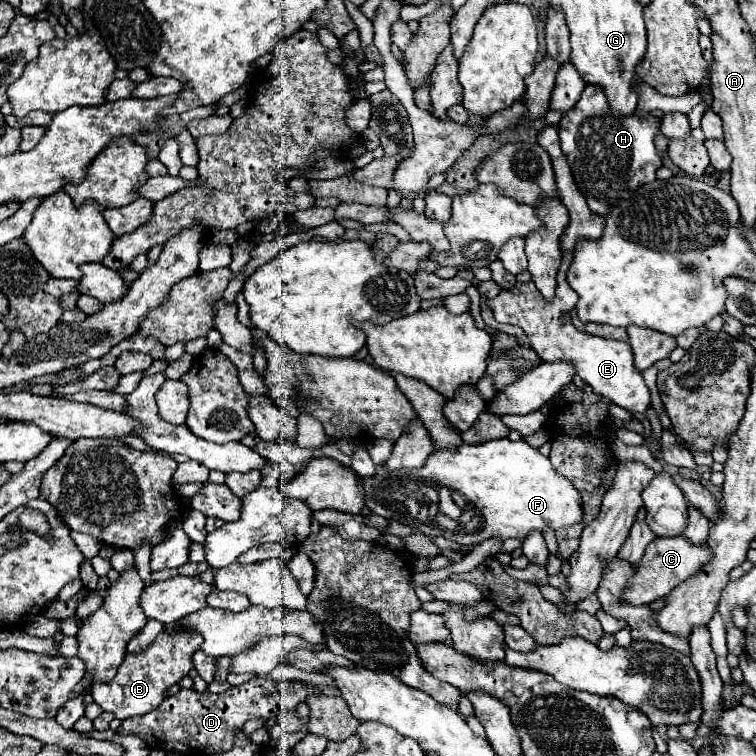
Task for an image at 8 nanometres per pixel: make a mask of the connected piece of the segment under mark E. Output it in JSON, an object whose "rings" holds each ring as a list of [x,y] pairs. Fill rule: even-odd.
{"rings":[[[573,252],[563,254],[563,262],[557,274],[557,292],[553,300],[545,300],[533,282],[517,284],[513,290],[501,290],[499,296],[489,300],[495,320],[501,324],[515,324],[523,328],[531,346],[535,348],[535,352],[541,356],[543,362],[557,362],[557,360],[573,362],[579,378],[583,378],[583,382],[589,384],[595,390],[595,394],[609,398],[611,402],[619,404],[631,414],[645,414],[651,402],[651,394],[649,388],[645,386],[641,372],[635,370],[629,344],[579,332],[575,326],[571,326],[571,320],[561,320],[561,314],[573,310],[573,306],[577,304],[577,294],[567,284],[567,270],[571,262],[573,262]]]}

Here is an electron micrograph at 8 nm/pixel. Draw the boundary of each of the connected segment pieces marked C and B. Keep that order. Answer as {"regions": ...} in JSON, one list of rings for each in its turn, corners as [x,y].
{"regions":[[[[683,534],[657,538],[647,546],[645,556],[641,558],[641,564],[629,582],[629,588],[625,588],[623,592],[623,600],[631,604],[651,604],[657,598],[663,598],[667,592],[671,592],[675,586],[679,586],[687,578],[693,578],[709,560],[711,560],[709,542],[693,544],[693,542],[687,542]]],[[[165,628],[147,650],[125,656],[125,662],[119,666],[117,676],[111,682],[95,684],[91,688],[93,700],[105,712],[113,712],[119,720],[155,710],[167,698],[169,688],[193,670],[191,656],[195,650],[199,650],[201,642],[203,638],[199,638],[199,634],[193,634],[191,630]]]]}

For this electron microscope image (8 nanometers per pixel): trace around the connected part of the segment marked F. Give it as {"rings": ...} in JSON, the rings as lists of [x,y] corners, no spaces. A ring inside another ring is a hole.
{"rings":[[[503,438],[477,446],[461,444],[457,452],[433,452],[425,466],[415,470],[387,472],[383,466],[377,466],[377,474],[363,480],[363,490],[365,504],[373,514],[395,518],[401,524],[413,526],[427,536],[443,536],[461,546],[475,546],[489,538],[525,540],[531,530],[543,532],[547,526],[557,530],[561,526],[583,522],[583,504],[579,490],[567,478],[555,472],[547,456],[543,456],[537,448],[531,448],[525,440],[511,442],[509,438]],[[477,512],[483,518],[479,528]]]}

